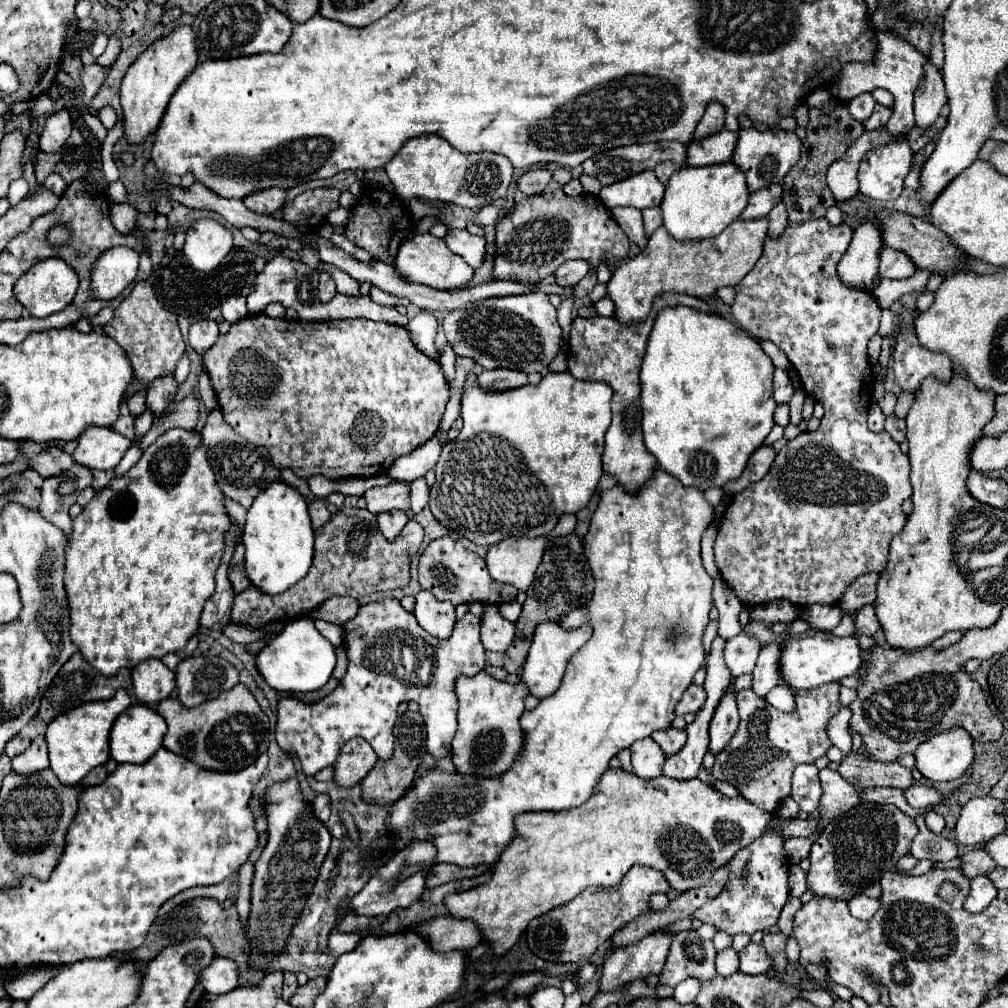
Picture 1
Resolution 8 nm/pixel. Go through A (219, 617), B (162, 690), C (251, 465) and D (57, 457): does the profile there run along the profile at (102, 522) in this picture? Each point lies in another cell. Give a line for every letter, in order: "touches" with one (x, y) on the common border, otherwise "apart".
A: touches (215, 575)
B: touches (145, 660)
C: touches (212, 465)
D: apart

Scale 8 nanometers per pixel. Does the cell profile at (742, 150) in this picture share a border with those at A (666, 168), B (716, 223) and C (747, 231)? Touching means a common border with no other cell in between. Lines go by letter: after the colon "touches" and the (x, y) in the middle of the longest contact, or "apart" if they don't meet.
A: apart
B: touches (745, 174)
C: apart

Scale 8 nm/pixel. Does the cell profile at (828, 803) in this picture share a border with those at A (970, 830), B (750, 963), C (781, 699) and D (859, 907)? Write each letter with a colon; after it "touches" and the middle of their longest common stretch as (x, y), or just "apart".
A: apart
B: apart
C: apart
D: apart

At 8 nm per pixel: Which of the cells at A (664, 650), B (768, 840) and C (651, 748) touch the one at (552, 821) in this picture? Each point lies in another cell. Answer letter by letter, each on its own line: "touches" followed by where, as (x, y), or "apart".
A: touches (547, 810)
B: touches (747, 846)
C: touches (647, 779)

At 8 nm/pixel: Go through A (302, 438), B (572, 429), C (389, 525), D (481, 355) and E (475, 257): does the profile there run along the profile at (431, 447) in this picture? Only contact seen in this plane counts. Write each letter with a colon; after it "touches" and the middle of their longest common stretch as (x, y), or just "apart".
A: touches (410, 451)
B: touches (439, 457)
C: apart
D: apart
E: apart

